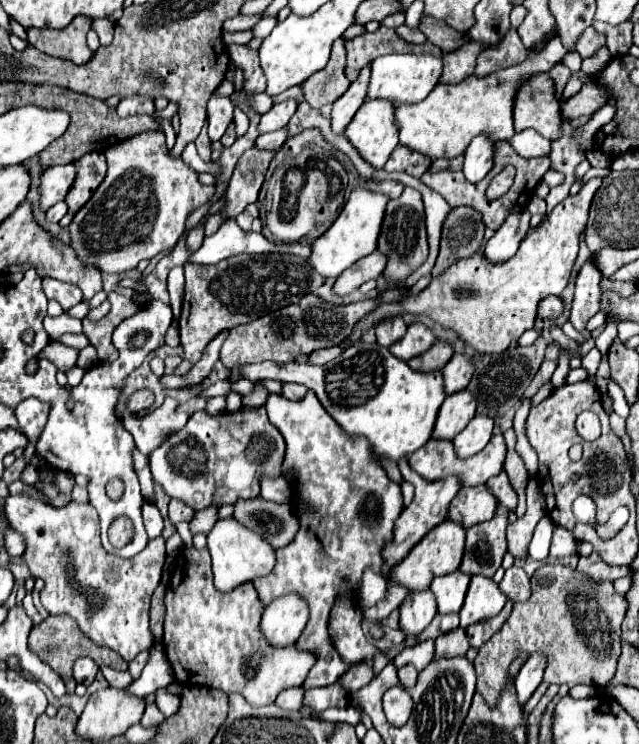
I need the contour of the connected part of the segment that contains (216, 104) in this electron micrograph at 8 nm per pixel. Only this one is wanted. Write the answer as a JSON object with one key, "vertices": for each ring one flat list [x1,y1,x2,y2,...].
{"vertices":[[212,95,212,99,208,101,208,135,212,141,218,141,228,123,232,121,232,103,228,97,224,95]]}

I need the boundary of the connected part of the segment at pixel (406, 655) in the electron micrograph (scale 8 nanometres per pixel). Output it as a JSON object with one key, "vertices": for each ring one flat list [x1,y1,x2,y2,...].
{"vertices":[[422,641,414,647,408,647,400,652,393,663,397,669,406,664,412,664,418,671,422,671,434,657,434,643,432,641]]}

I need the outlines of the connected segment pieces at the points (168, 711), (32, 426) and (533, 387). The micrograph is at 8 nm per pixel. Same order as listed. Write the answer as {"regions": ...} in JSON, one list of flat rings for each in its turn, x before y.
{"regions":[[[161,688,155,693,155,704,166,718,178,711,180,698,167,692,167,688]],[[30,398,22,401,22,403,16,407,18,425,22,427,22,431,24,431,24,433,30,437,30,441,32,441,30,447,26,447,24,450,24,457,27,463,29,463,35,455,35,444,38,441,40,431,42,431,44,425,46,425,50,407,48,403]],[[544,361,544,363,540,365,540,369,538,369,538,373,536,373,536,377,534,377,534,381,528,385,524,397,530,399,530,397,532,397,544,383,550,381,550,377,552,377,554,371,556,371,556,363,554,363,554,361]]]}

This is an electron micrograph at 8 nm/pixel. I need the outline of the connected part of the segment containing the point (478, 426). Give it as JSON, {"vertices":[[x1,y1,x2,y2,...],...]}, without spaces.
{"vertices":[[476,415,466,425,466,429,454,437,454,451,458,453,458,457,466,459,480,453,492,437,492,427,494,427,494,421,490,417]]}

